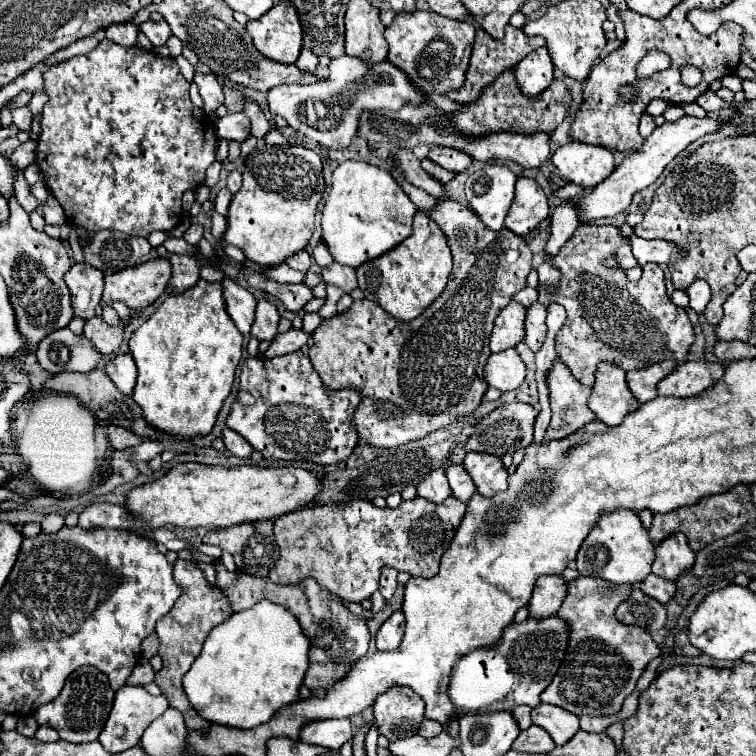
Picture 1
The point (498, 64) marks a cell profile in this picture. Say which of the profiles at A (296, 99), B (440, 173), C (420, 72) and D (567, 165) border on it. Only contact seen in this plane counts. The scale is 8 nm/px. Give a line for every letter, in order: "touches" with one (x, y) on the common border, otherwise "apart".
A: touches (452, 100)
B: apart
C: touches (467, 66)
D: apart

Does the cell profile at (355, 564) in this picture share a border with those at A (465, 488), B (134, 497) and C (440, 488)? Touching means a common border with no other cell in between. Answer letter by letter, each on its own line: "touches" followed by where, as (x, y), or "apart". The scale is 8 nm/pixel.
A: touches (458, 499)
B: touches (292, 510)
C: touches (431, 500)

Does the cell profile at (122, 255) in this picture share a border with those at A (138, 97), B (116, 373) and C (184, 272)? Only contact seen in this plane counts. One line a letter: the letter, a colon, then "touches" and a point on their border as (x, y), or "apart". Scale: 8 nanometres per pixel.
A: touches (118, 231)
B: apart
C: apart

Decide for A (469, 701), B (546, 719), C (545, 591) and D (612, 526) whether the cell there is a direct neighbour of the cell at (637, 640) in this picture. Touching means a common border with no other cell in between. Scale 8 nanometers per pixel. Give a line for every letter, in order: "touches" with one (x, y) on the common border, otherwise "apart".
A: touches (563, 656)
B: touches (560, 708)
C: touches (562, 599)
D: touches (607, 580)

